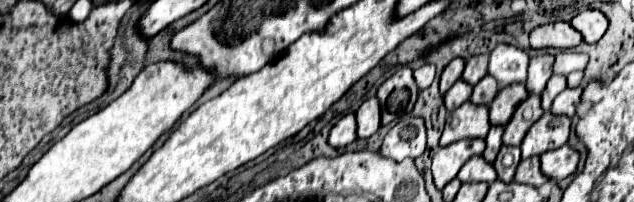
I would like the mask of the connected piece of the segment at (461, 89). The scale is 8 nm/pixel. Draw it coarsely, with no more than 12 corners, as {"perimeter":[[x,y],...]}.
{"perimeter":[[457,80],[445,92],[449,112],[471,98],[471,84]]}

